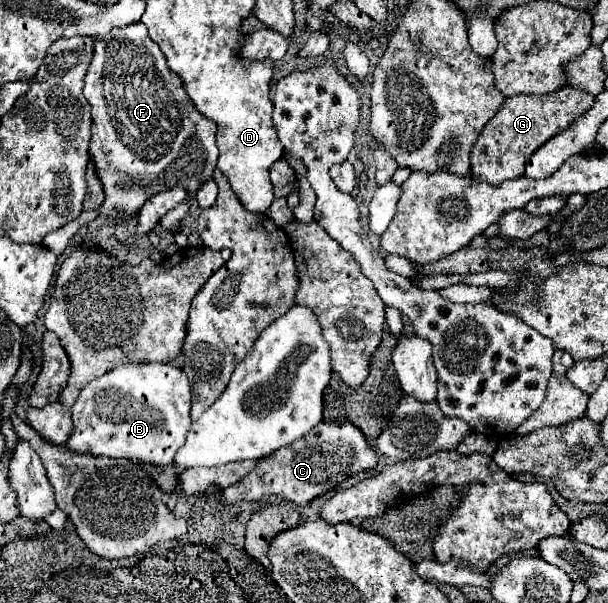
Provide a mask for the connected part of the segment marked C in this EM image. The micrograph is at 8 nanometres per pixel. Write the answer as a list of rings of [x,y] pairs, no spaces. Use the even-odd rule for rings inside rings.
[[[320,423],[318,427],[310,429],[306,437],[294,441],[292,445],[264,457],[258,467],[251,471],[236,485],[222,491],[226,503],[236,503],[242,499],[258,501],[264,495],[280,495],[282,499],[296,495],[296,505],[306,507],[312,499],[324,495],[326,491],[334,489],[338,483],[348,479],[354,473],[370,471],[378,465],[376,451],[368,445],[362,431],[352,425],[336,425],[336,423]]]

